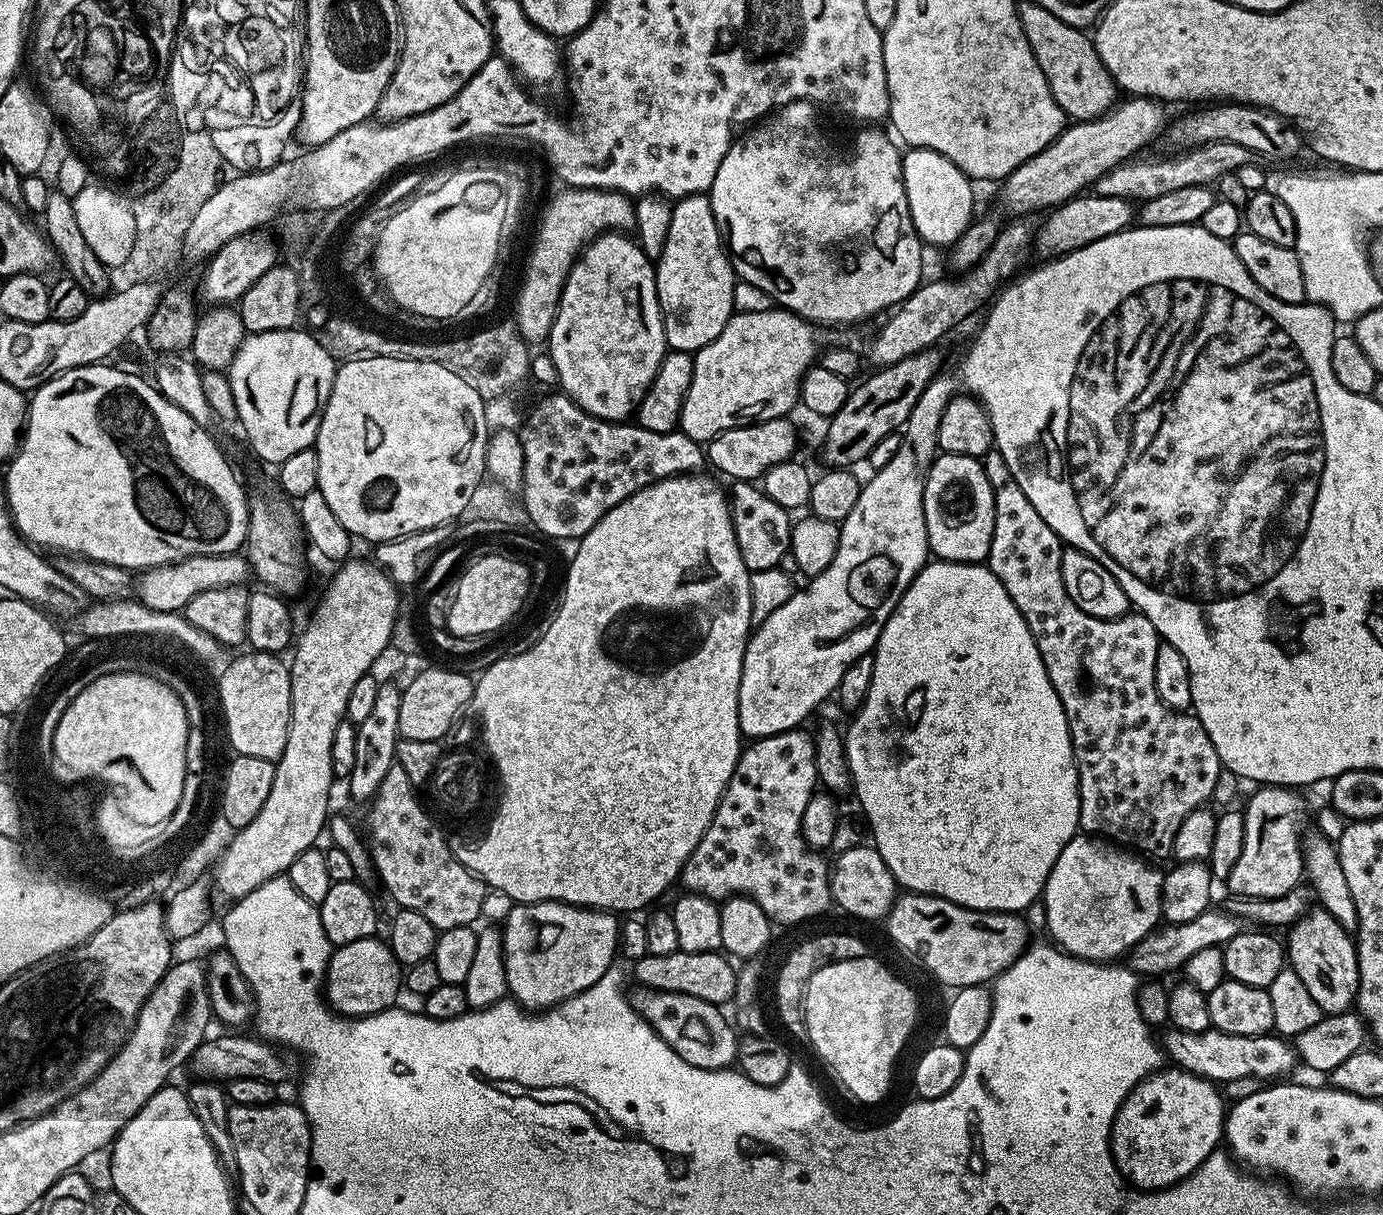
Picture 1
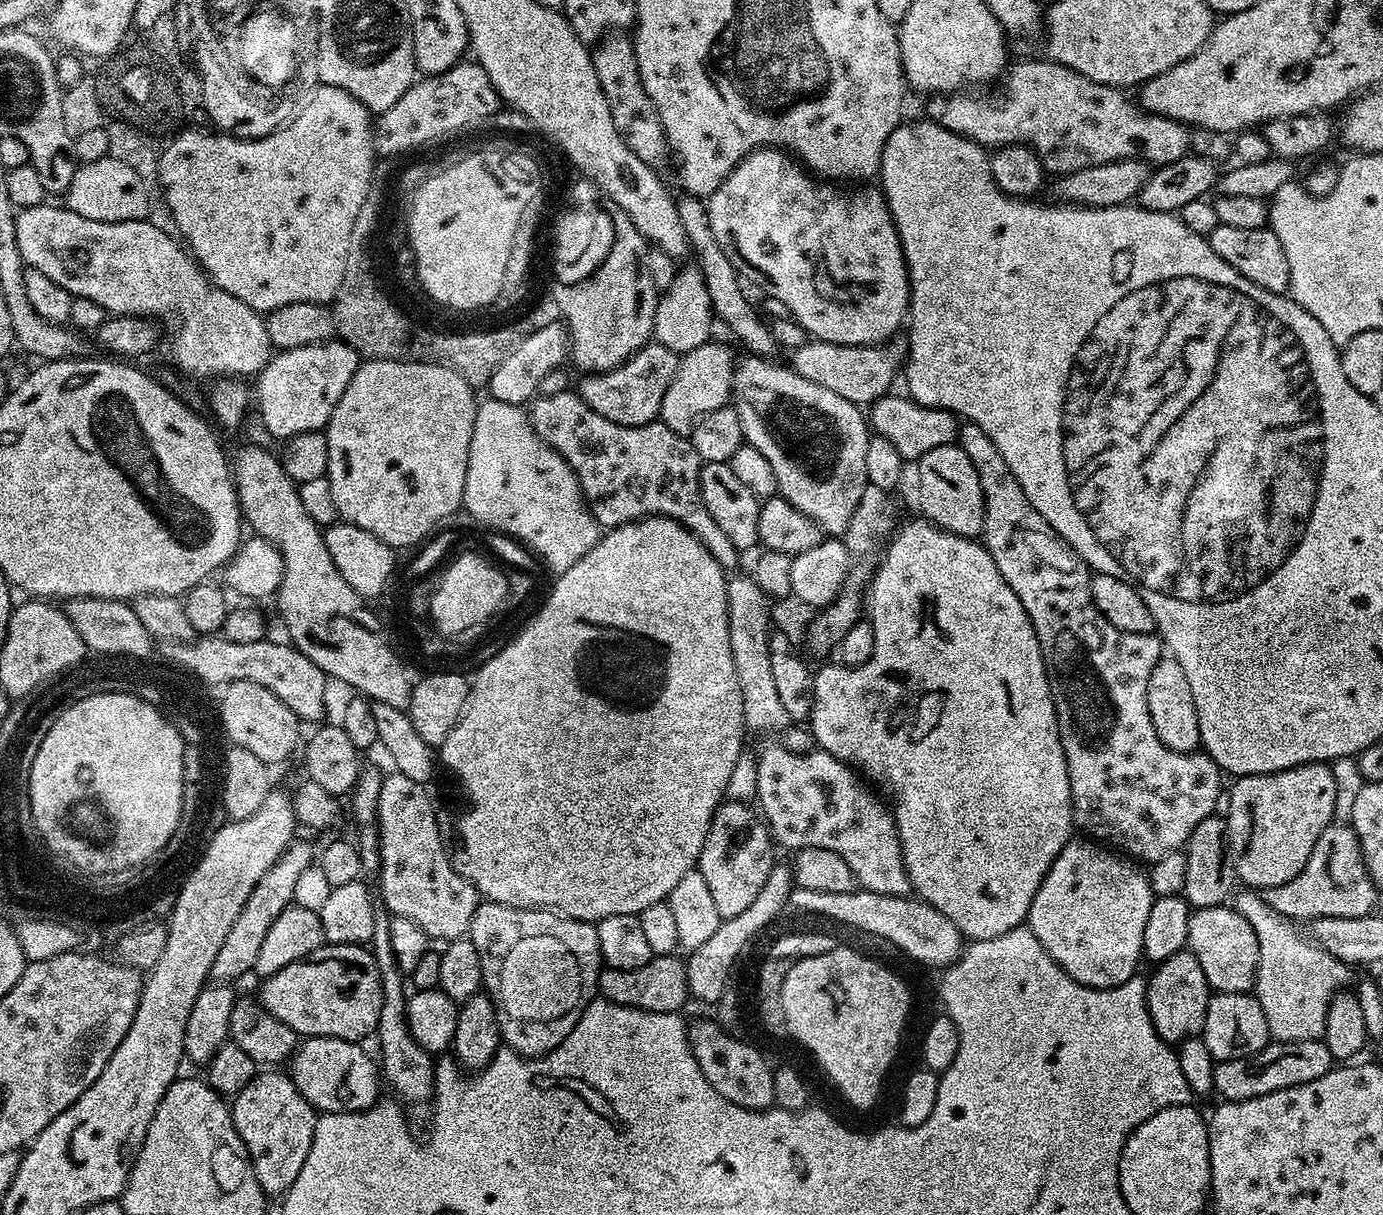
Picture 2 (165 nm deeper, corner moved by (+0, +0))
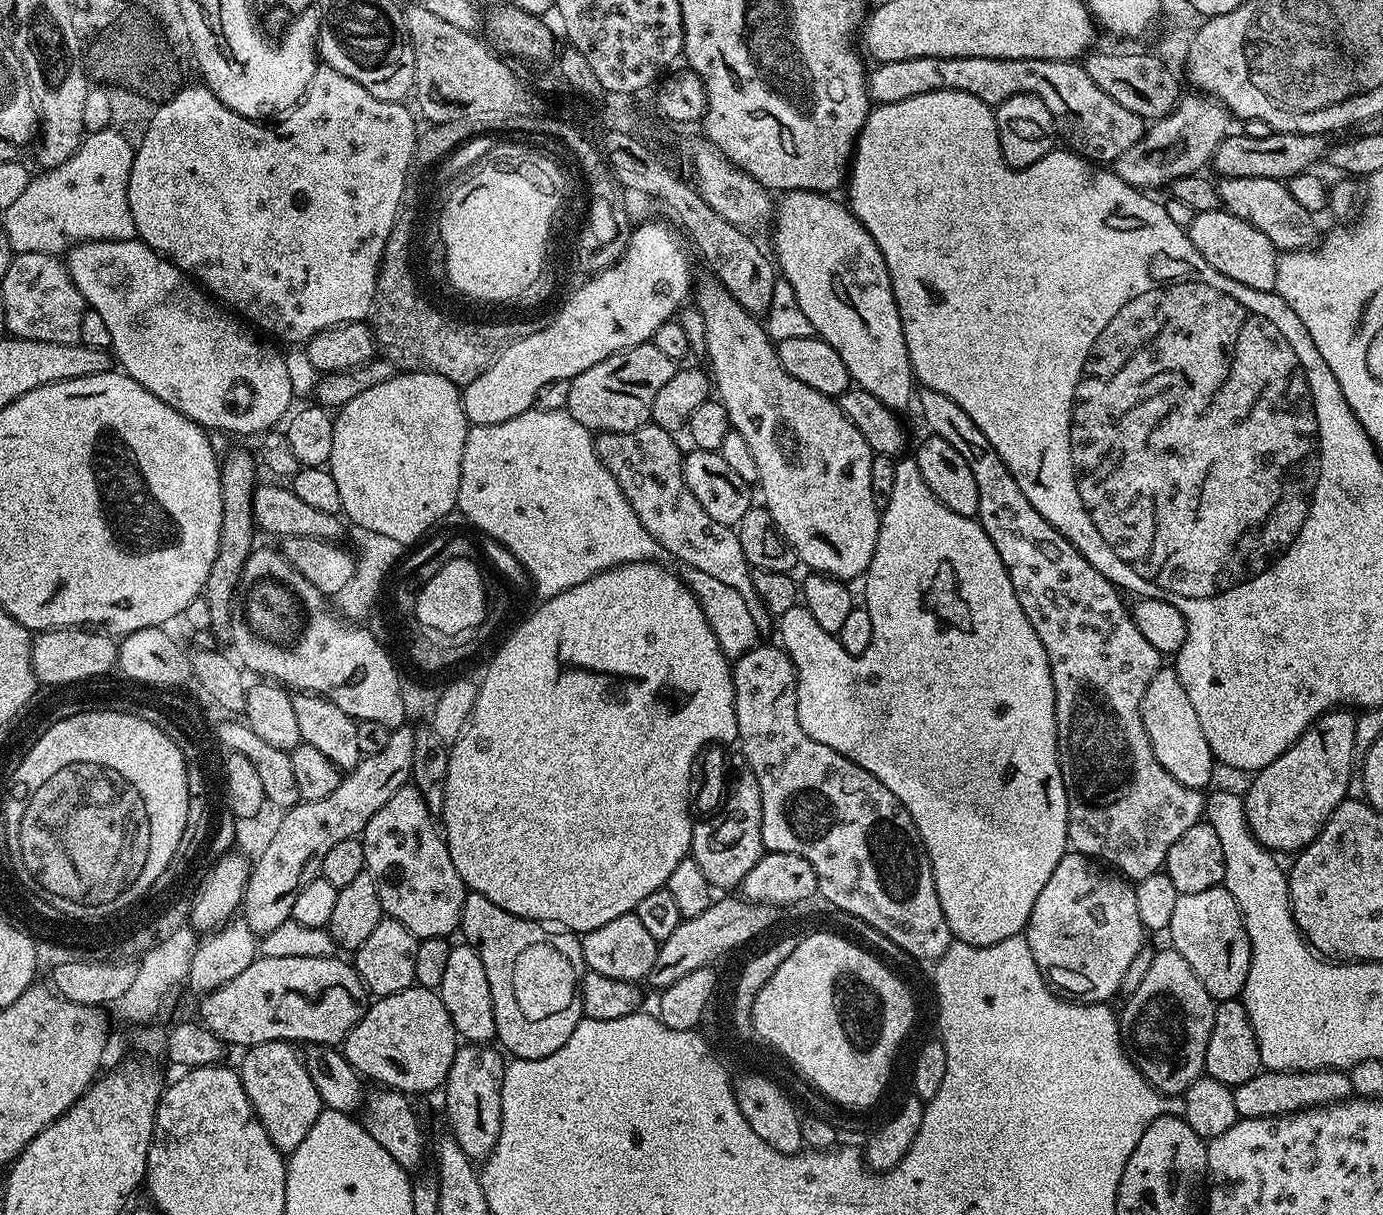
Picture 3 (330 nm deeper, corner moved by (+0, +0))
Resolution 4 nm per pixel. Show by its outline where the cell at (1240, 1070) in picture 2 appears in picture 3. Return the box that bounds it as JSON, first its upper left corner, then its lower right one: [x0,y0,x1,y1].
[1232,1068,1353,1119]

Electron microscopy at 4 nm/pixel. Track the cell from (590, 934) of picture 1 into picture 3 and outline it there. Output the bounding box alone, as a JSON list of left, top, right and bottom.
[459,891,586,1060]

